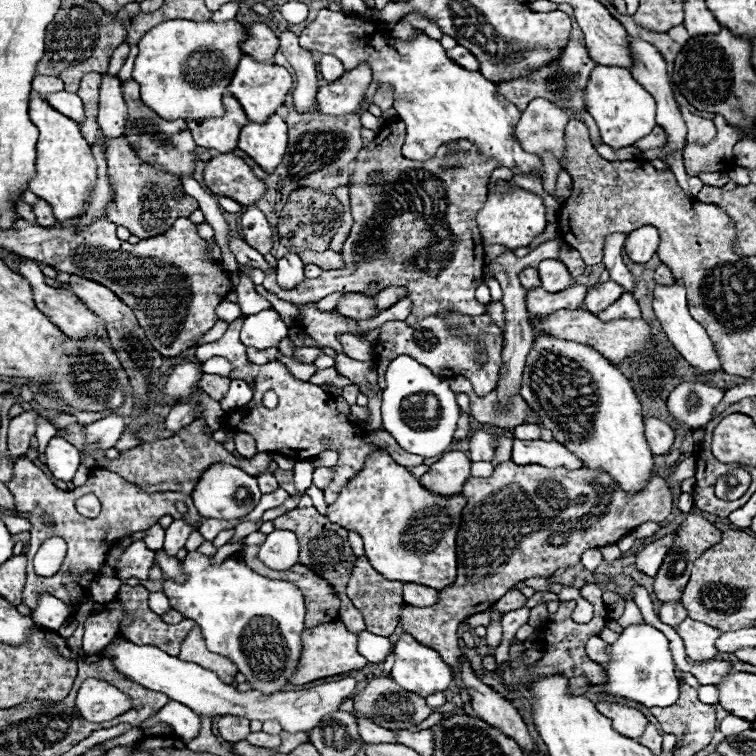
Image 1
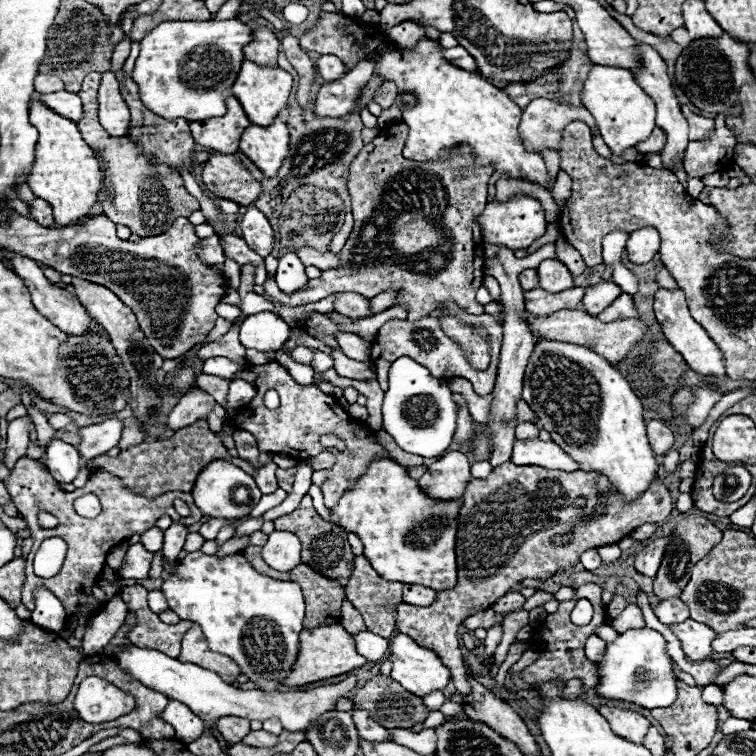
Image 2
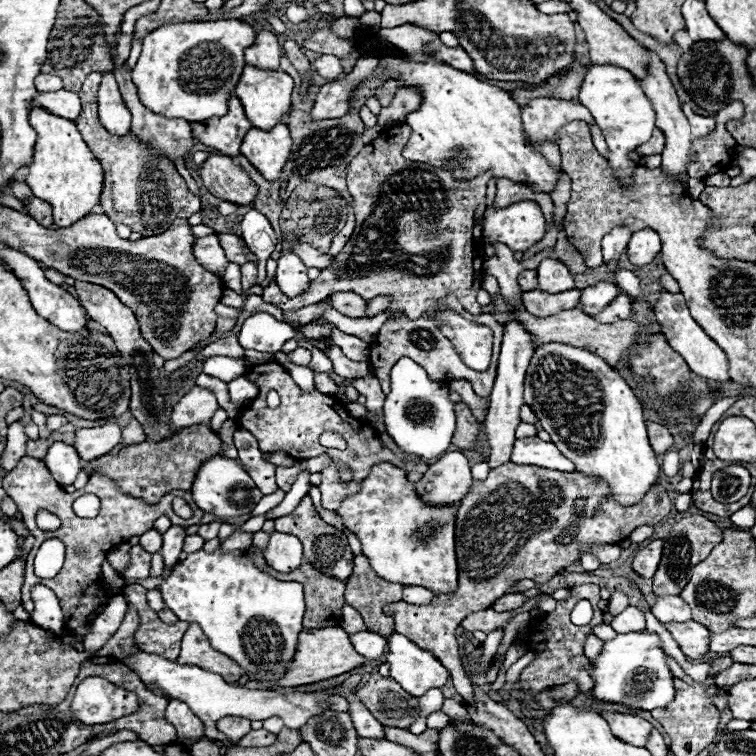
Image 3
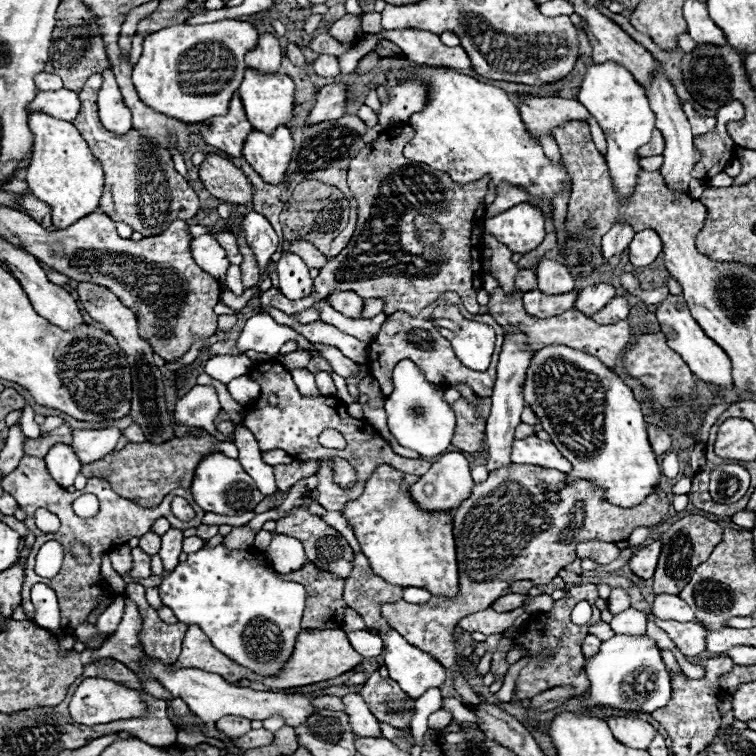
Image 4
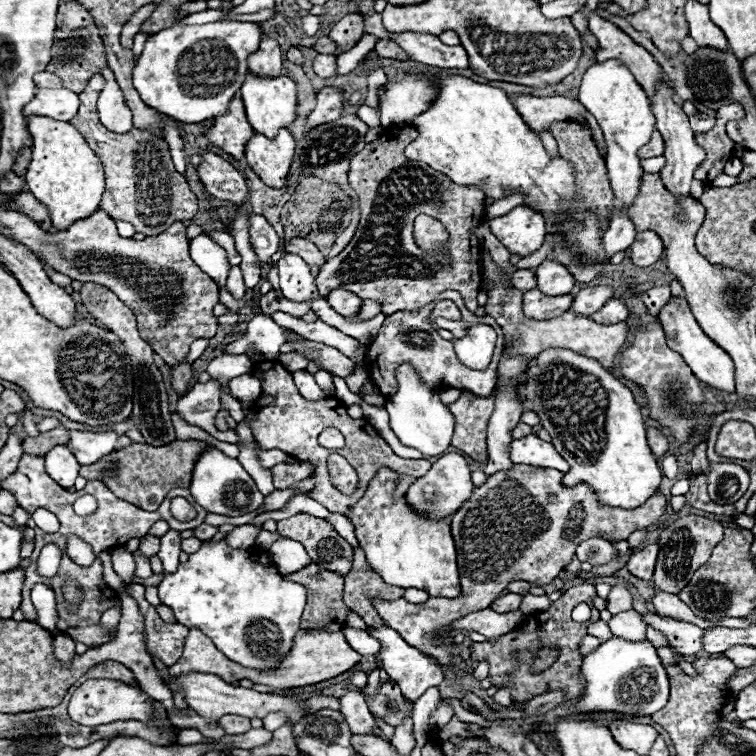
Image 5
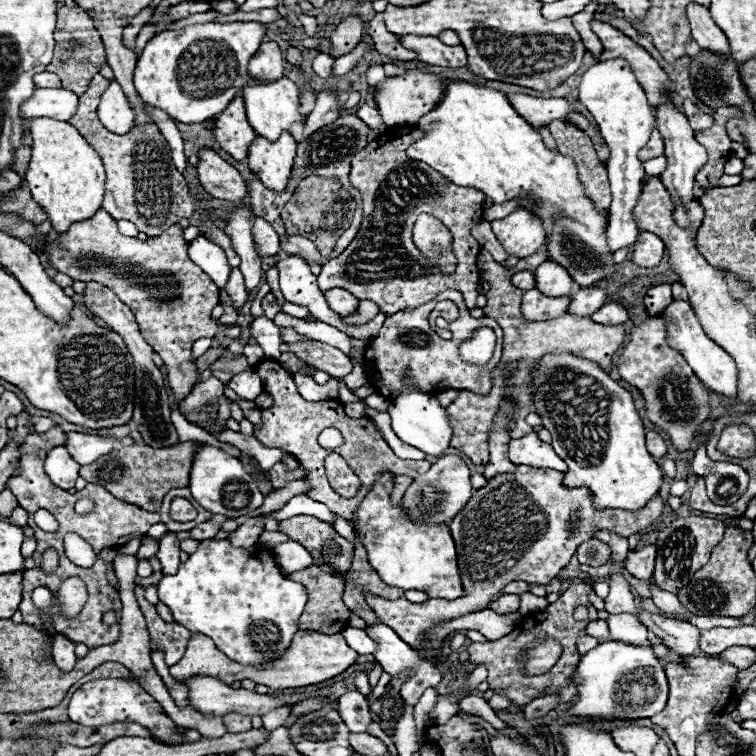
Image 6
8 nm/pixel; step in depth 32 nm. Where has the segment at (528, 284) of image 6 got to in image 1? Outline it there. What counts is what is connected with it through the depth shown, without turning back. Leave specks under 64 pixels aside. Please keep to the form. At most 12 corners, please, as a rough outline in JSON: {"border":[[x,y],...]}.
{"border":[[524,268],[518,274],[526,290],[540,286],[536,268]]}

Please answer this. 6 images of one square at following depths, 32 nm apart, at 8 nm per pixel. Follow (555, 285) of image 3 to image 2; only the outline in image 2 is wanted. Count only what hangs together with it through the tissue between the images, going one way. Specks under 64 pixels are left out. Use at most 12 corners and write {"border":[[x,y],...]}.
{"border":[[542,260],[540,288],[562,292],[572,288],[572,274],[560,260]]}

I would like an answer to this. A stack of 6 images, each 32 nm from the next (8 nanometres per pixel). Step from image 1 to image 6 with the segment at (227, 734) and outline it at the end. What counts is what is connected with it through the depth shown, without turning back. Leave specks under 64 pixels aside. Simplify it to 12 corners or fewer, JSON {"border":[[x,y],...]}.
{"border":[[226,714],[222,722],[230,734],[252,728],[250,716]]}

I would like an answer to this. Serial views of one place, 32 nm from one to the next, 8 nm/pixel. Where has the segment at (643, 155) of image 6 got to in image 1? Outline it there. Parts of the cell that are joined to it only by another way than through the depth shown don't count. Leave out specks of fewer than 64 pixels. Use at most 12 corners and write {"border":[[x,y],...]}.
{"border":[[656,126],[640,138],[638,150],[660,148],[666,144],[666,132]]}

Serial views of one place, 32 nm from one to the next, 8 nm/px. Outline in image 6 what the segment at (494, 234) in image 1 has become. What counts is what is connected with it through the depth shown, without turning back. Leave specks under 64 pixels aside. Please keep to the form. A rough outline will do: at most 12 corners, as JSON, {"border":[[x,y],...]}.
{"border":[[530,210],[492,220],[492,232],[510,256],[542,248],[546,232]]}

